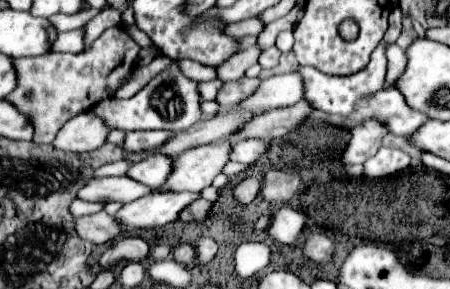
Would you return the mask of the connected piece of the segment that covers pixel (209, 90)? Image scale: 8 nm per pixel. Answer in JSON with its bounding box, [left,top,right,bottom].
[201,80,221,100]

